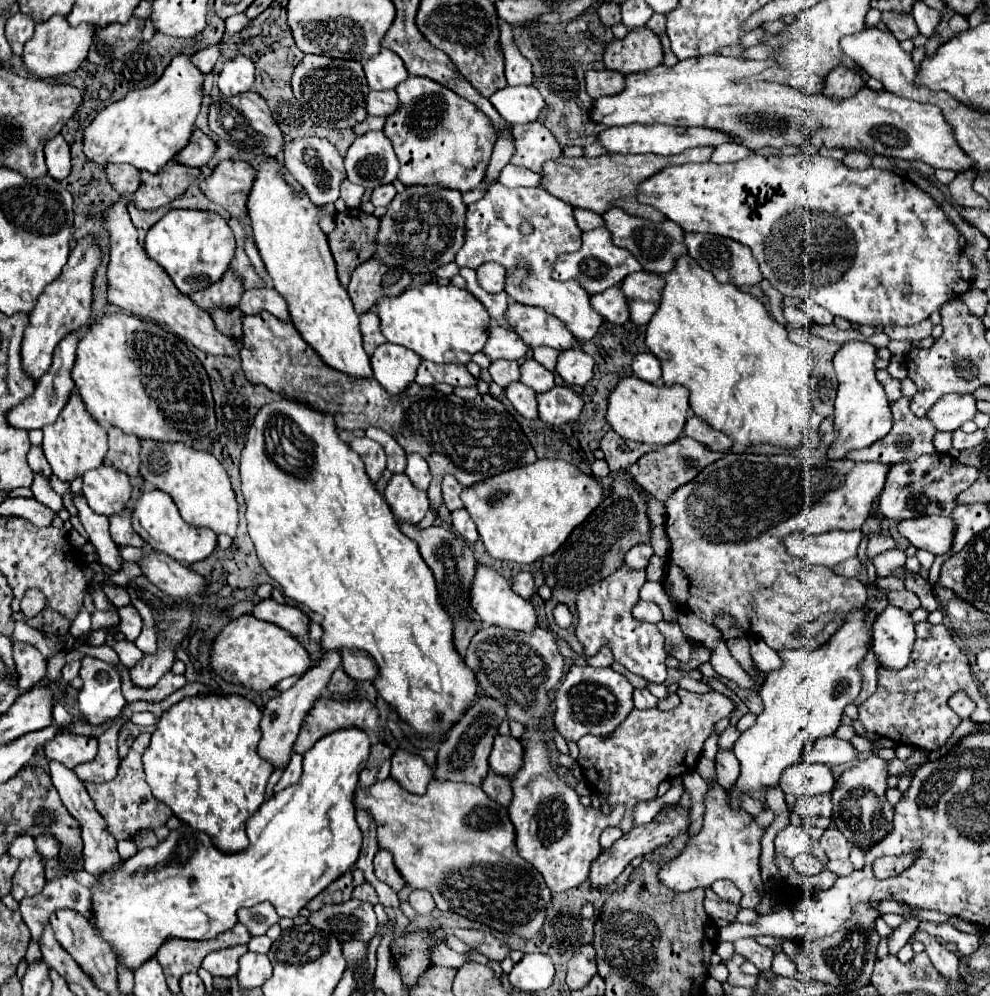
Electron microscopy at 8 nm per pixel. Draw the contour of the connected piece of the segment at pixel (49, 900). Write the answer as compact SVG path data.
M59 874L45 884L41 894L19 902L19 912L35 942L41 940L49 916L61 908L79 910L79 914L89 920L89 888L77 884L71 874Z

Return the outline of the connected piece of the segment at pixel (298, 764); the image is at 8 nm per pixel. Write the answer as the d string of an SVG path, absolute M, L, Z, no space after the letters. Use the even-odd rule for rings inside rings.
M291 754L291 760L289 760L289 766L287 766L287 770L285 770L285 774L283 774L283 778L275 784L275 788L273 788L273 792L277 794L277 792L281 792L281 790L285 790L287 786L291 786L291 784L297 784L302 775L302 760L303 756L299 754Z

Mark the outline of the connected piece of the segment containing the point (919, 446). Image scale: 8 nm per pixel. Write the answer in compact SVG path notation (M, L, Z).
M903 396L897 402L891 404L891 412L893 412L893 428L889 430L889 434L881 440L877 440L877 444L871 444L869 448L861 448L857 452L849 452L849 456L845 456L847 460L867 460L867 462L881 462L881 464L897 464L897 462L911 462L917 460L923 454L935 454L935 446L933 446L933 436L935 436L935 428L933 422L927 418L917 418L913 416L913 412L909 410L911 398Z

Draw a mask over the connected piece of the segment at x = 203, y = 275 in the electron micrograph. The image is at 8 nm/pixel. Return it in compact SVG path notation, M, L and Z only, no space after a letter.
M173 210L147 232L145 252L165 268L180 292L190 295L221 280L225 268L229 268L233 260L235 238L227 220L215 212Z

